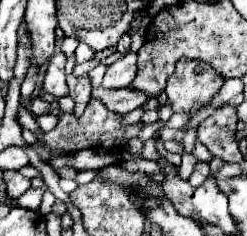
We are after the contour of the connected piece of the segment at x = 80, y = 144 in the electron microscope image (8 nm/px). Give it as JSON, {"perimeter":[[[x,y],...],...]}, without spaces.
{"perimeter":[[[91,99],[83,117],[75,117],[71,113],[61,113],[59,115],[59,123],[53,131],[49,133],[41,133],[37,135],[43,143],[51,145],[51,147],[61,147],[61,149],[91,149],[91,147],[103,147],[103,149],[113,149],[113,147],[125,147],[129,139],[137,137],[139,129],[143,123],[135,123],[125,127],[121,123],[121,117],[113,111],[109,111],[99,99]]]}

